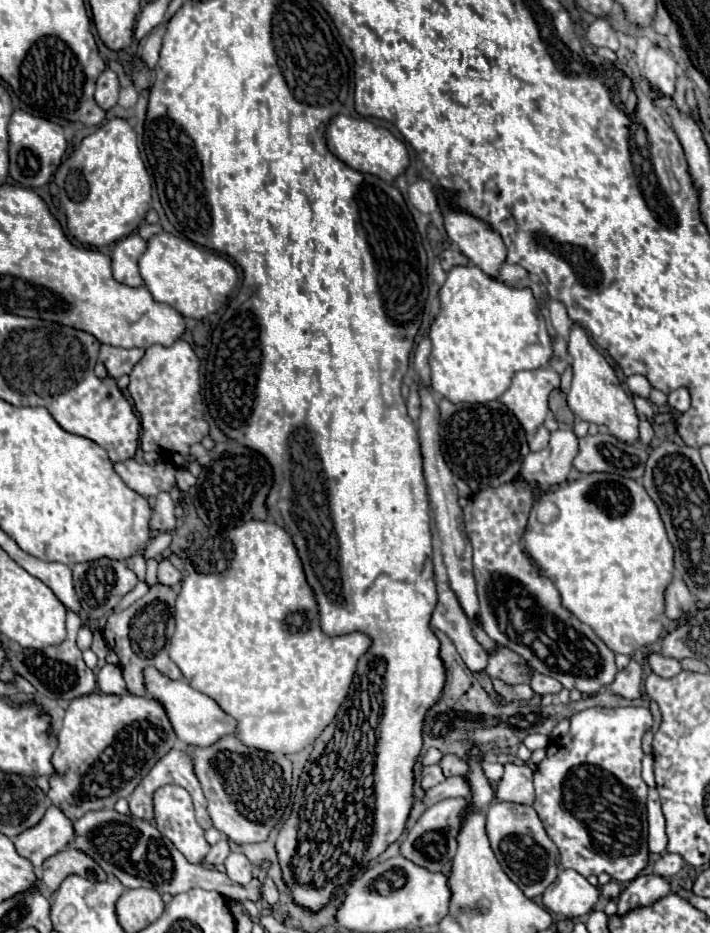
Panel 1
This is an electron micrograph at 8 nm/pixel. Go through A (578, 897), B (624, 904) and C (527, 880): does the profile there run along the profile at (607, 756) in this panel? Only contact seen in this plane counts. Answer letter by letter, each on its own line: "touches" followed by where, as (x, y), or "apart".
A: touches (573, 870)
B: touches (632, 880)
C: touches (547, 834)

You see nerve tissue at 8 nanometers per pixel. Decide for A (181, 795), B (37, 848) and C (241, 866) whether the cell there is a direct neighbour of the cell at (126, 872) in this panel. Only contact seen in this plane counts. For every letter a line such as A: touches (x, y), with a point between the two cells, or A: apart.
A: touches (173, 844)
B: touches (73, 834)
C: touches (237, 882)

